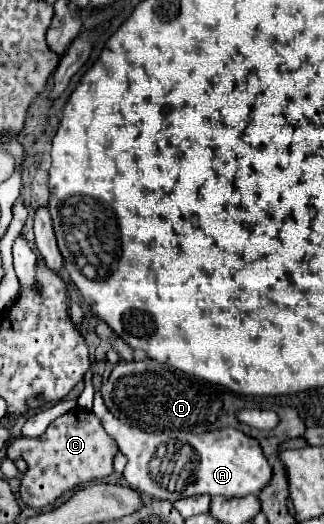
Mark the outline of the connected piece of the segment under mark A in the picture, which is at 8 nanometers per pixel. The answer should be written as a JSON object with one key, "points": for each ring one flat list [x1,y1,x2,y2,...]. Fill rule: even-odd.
{"points":[[98,391,94,394,91,411,100,418,104,430,108,430,108,434,114,438,118,450,128,458,128,464,124,468,124,480,130,484,132,490,144,496,170,502,200,494,226,498,242,498,248,494,258,496,272,478,272,466,262,454,258,442,236,428,214,430,206,434,146,434,138,428,126,426,126,422,122,420,116,420,106,408]]}

